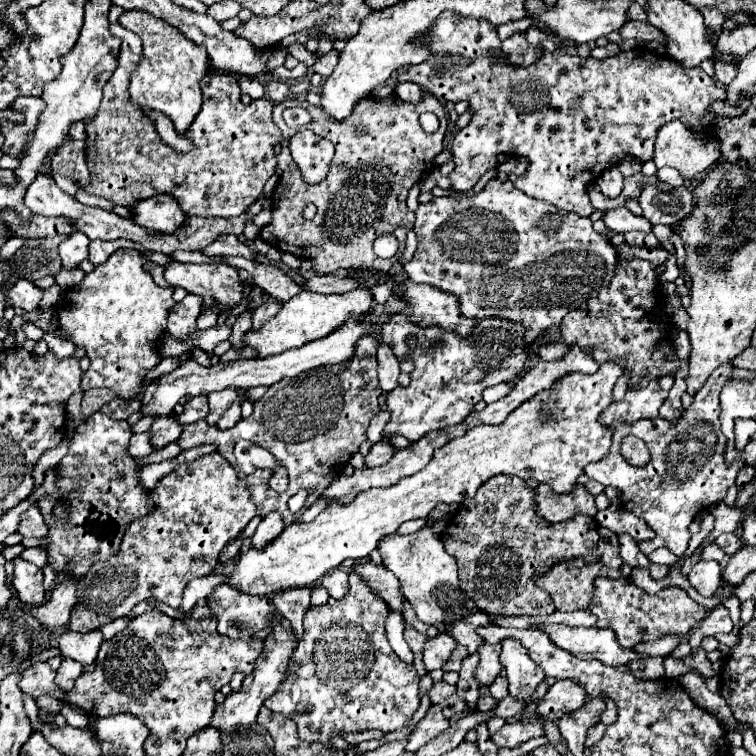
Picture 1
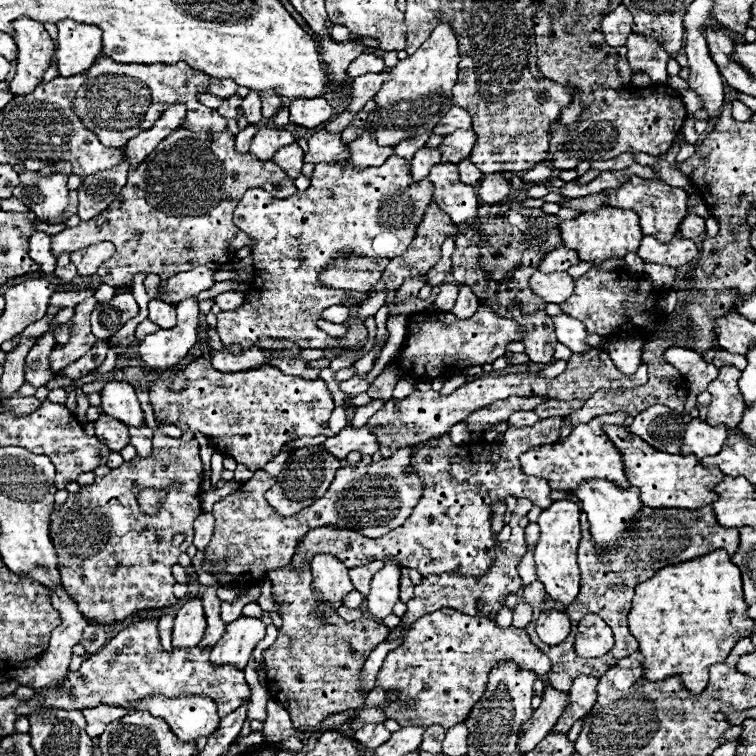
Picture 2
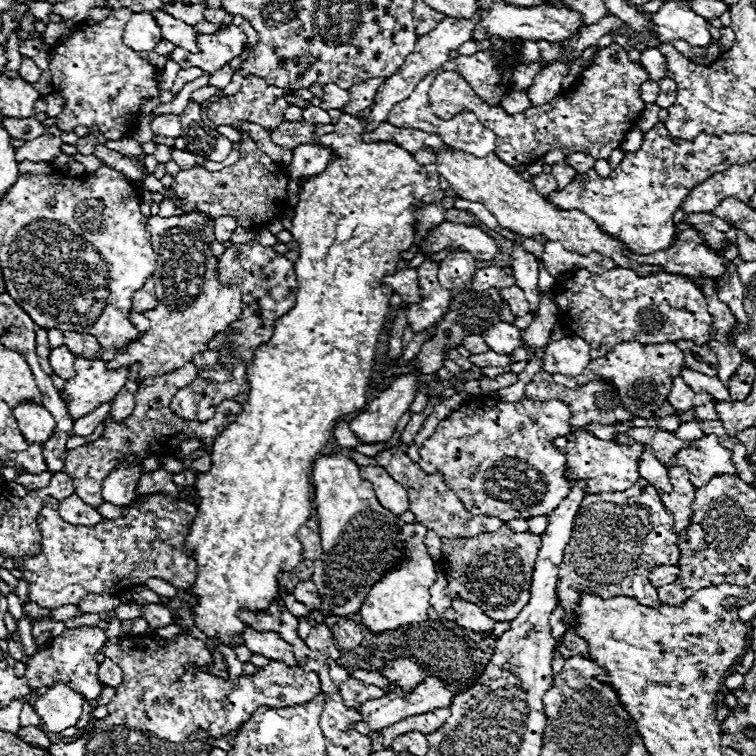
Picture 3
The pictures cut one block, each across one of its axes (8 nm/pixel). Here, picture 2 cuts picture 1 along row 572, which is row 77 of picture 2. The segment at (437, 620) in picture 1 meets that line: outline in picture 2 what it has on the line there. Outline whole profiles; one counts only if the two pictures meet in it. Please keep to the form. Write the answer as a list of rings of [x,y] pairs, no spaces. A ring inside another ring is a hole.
[[[438,24],[430,38],[412,56],[392,68],[392,80],[374,96],[376,110],[368,116],[366,130],[372,130],[380,146],[396,146],[400,140],[416,136],[416,130],[434,128],[444,112],[452,108],[452,86],[456,84],[460,52],[458,36],[450,24]]]

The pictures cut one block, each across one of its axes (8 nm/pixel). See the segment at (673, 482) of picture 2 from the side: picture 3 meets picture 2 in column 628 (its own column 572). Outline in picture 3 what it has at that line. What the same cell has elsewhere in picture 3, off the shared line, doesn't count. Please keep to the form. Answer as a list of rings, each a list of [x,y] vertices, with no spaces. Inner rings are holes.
[[[570,432],[568,436],[558,436],[554,440],[556,448],[566,450],[568,458],[568,468],[566,468],[566,478],[570,482],[586,480],[586,494],[602,494],[602,492],[622,492],[630,488],[638,478],[638,458],[640,452],[644,450],[642,444],[614,444],[606,440],[594,438],[590,432]]]

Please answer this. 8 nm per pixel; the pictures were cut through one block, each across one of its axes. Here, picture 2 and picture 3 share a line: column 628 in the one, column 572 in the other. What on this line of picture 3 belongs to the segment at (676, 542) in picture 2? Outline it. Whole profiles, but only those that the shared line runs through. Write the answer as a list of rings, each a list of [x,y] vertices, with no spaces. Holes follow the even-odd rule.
[[[640,478],[624,492],[604,496],[584,496],[570,544],[564,550],[562,568],[558,570],[558,600],[570,614],[578,604],[580,592],[592,592],[602,598],[632,596],[644,606],[660,604],[656,588],[648,576],[660,564],[678,562],[676,534],[672,532],[674,518],[660,502],[656,488]],[[568,630],[564,634],[564,644],[562,644],[560,652],[562,652],[564,658],[568,658],[568,656],[584,656],[586,658],[586,654],[588,654],[588,648],[586,646],[588,644],[580,636],[576,636],[574,630]]]

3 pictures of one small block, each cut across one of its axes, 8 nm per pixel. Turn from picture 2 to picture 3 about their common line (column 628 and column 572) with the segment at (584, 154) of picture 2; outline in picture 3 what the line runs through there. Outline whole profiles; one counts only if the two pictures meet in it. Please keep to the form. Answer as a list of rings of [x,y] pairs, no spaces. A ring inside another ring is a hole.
[[[610,44],[598,52],[594,64],[570,90],[562,92],[544,106],[528,108],[522,114],[510,116],[500,106],[484,104],[468,86],[468,82],[452,70],[436,76],[430,88],[430,104],[432,112],[444,120],[454,118],[462,110],[472,110],[478,114],[480,122],[498,136],[496,156],[510,166],[532,164],[554,148],[562,148],[568,154],[584,152],[594,160],[608,160],[610,152],[620,146],[630,126],[636,126],[636,120],[644,110],[644,102],[640,100],[640,86],[644,80],[648,80],[646,70],[632,64],[622,46]]]

